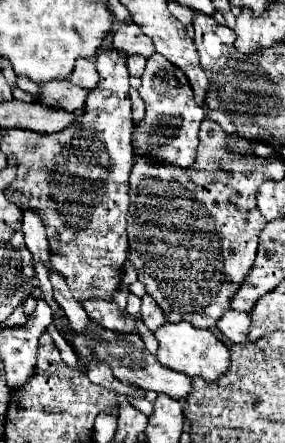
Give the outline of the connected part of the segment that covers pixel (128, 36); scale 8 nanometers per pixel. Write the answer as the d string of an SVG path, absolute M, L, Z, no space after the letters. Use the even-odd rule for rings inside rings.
M121 24L119 30L113 36L111 46L117 52L125 54L125 56L143 54L145 58L149 58L155 52L153 50L153 44L149 42L149 38L145 38L145 34L141 32L141 28L135 26L135 24Z

